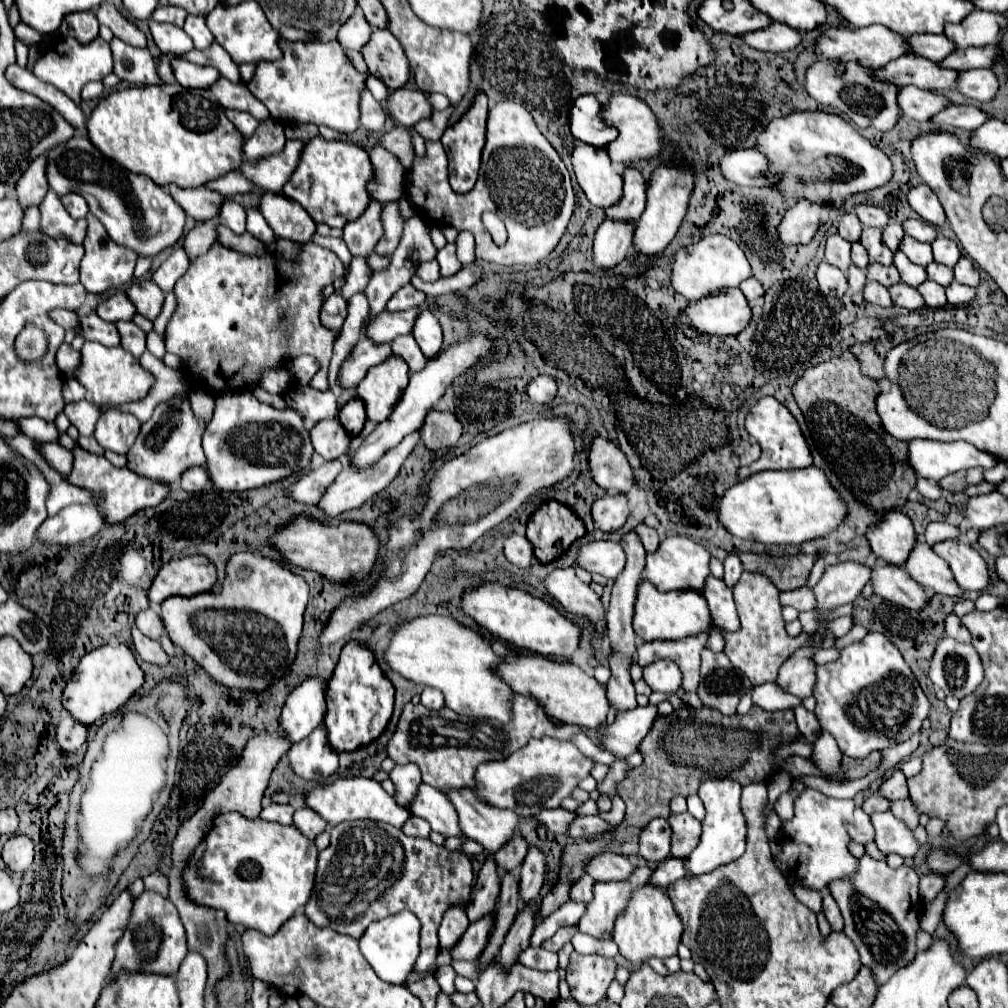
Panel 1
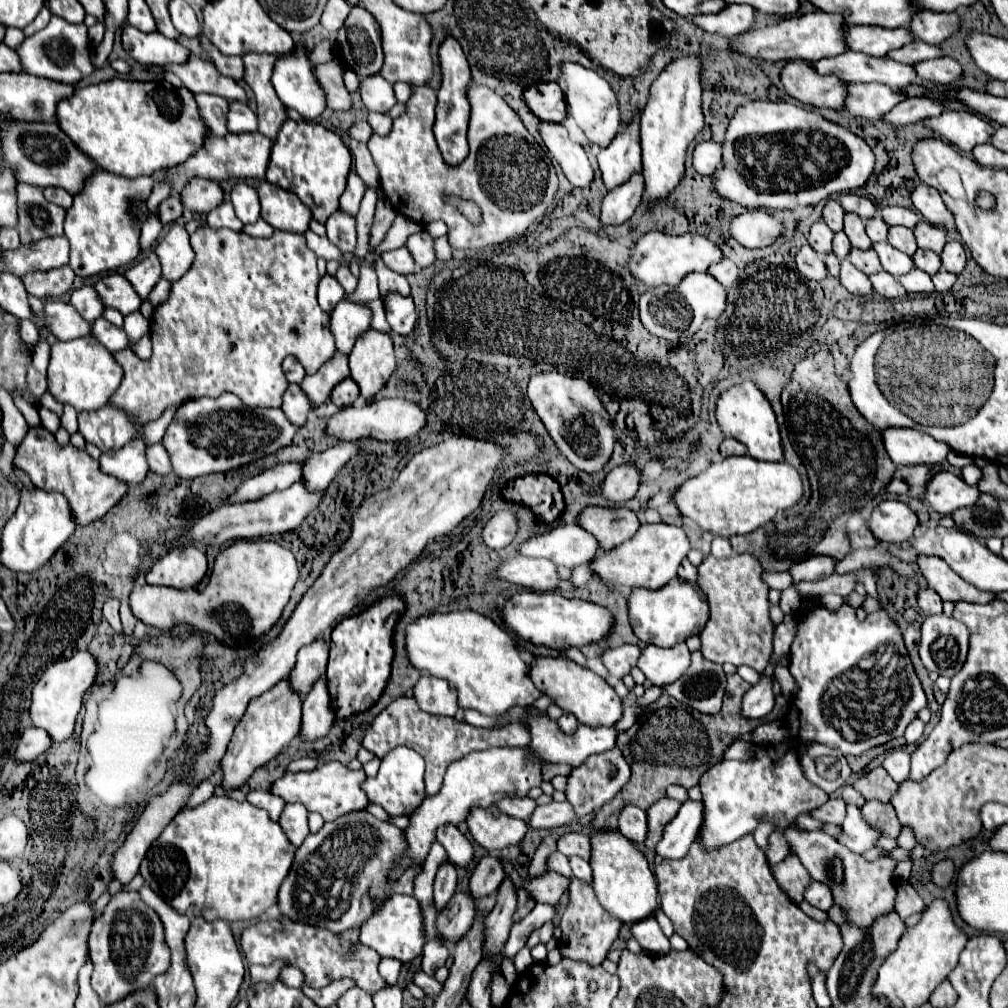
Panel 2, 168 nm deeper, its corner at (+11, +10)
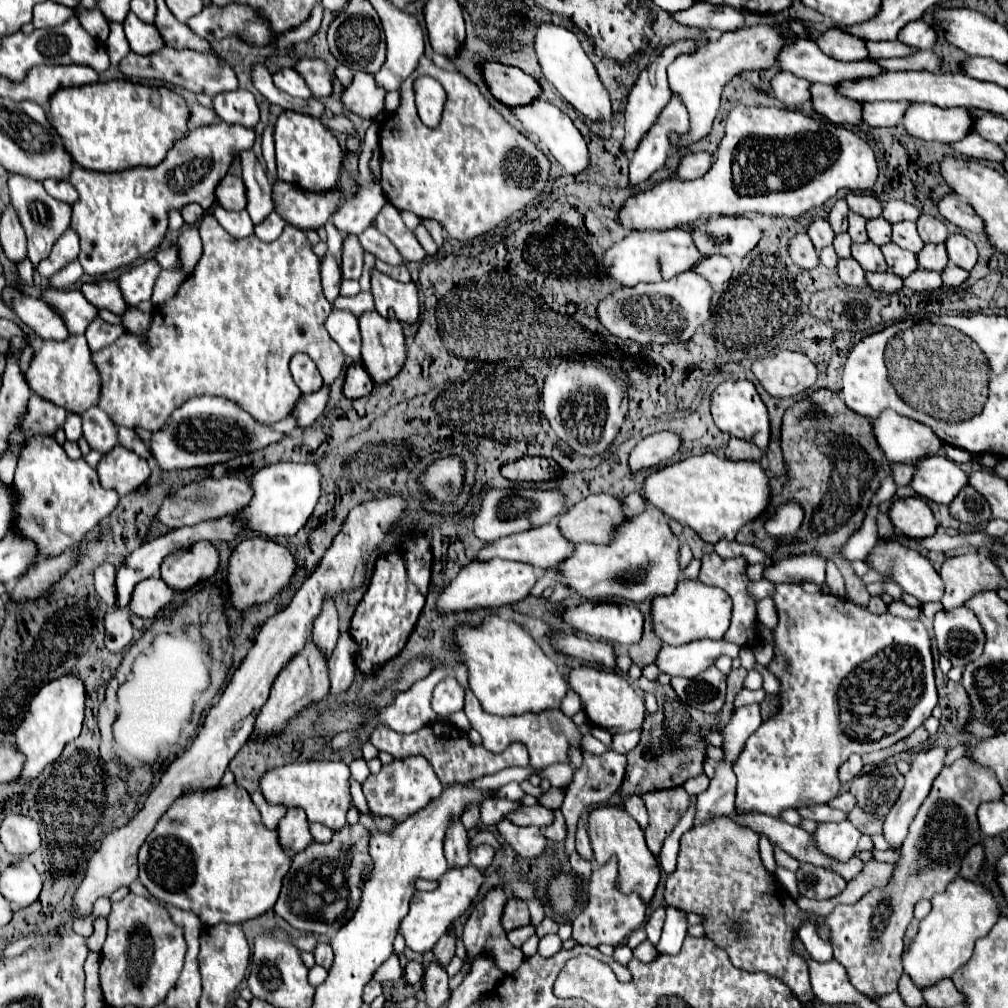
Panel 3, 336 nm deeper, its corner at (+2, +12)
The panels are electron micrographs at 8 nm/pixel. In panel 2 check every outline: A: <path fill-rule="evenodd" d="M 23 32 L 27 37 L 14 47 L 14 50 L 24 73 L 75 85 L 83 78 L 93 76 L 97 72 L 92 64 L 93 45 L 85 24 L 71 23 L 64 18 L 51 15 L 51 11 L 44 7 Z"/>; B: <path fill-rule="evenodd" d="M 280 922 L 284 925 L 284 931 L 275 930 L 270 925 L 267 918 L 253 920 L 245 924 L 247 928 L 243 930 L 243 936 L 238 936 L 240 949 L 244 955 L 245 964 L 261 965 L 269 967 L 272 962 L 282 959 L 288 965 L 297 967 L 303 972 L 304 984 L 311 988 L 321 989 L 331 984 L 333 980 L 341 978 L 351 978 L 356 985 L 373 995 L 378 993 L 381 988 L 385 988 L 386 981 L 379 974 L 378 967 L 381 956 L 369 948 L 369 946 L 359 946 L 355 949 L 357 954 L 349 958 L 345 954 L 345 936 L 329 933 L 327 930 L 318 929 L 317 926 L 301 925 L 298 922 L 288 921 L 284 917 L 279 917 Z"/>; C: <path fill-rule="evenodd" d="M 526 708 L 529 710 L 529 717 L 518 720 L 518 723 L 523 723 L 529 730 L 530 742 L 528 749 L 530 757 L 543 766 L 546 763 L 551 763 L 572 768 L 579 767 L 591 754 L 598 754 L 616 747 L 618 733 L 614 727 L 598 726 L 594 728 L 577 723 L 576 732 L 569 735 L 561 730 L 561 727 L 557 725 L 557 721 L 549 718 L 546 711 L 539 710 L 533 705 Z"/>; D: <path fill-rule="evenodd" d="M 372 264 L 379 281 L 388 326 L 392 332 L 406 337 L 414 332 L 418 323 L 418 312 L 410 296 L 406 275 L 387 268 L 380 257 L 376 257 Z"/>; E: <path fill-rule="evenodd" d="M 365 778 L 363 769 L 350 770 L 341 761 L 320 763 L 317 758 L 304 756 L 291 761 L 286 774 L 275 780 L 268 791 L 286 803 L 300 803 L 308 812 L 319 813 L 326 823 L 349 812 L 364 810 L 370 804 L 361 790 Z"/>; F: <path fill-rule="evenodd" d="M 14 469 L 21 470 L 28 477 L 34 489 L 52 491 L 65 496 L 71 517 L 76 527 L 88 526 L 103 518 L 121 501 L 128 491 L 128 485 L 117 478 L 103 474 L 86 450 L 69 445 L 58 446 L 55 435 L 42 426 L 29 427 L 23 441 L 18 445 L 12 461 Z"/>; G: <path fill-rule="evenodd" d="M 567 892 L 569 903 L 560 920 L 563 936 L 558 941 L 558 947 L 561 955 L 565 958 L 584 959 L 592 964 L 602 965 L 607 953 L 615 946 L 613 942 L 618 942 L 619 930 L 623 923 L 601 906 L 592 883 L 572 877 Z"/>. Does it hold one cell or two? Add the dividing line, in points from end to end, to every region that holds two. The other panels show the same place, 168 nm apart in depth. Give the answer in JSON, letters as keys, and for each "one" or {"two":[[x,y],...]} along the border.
{"A":{"two":[[52,15],[41,29],[27,36]]},"B":"one","C":"one","D":{"two":[[381,295],[388,290],[398,290],[402,294],[409,295]]},"E":{"two":[[320,764],[309,771],[287,771]]},"F":"one","G":"one"}

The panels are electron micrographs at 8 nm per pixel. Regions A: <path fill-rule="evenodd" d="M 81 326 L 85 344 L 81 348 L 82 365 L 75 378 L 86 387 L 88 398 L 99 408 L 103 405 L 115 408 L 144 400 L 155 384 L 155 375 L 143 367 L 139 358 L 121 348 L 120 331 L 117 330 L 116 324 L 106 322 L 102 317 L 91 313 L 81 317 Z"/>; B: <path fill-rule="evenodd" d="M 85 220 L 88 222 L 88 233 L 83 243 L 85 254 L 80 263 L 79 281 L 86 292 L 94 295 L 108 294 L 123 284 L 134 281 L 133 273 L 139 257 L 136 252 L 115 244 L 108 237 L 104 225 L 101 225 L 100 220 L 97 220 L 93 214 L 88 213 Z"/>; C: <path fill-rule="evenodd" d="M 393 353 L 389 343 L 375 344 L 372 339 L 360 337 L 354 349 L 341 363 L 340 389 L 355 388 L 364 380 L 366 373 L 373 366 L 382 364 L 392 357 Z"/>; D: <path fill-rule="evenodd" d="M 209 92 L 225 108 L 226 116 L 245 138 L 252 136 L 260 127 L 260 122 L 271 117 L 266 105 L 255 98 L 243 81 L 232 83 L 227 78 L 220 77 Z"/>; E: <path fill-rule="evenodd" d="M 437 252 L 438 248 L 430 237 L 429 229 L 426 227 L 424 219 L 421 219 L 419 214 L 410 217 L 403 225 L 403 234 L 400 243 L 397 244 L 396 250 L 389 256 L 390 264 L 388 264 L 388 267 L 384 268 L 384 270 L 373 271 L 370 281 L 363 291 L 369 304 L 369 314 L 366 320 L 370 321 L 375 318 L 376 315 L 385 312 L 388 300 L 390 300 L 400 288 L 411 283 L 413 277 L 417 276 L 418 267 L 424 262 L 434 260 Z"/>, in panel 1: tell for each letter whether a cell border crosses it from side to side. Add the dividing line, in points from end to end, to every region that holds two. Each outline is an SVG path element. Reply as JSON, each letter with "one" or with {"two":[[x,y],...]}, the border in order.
{"A":{"two":[[85,341],[94,340],[104,345],[120,346]]},"B":"one","C":"one","D":{"two":[[225,109],[232,108],[247,111],[260,121]]},"E":"one"}

